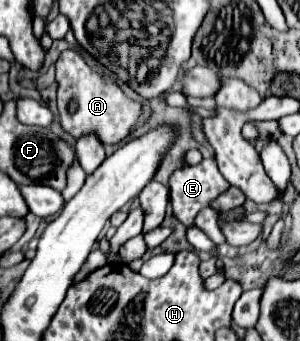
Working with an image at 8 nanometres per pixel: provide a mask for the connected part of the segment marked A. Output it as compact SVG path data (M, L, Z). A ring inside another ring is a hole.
M75 50L61 52L55 68L57 68L57 84L59 84L57 88L59 120L69 134L79 138L83 132L97 132L103 144L115 144L121 142L125 136L129 136L133 124L137 122L137 116L141 114L141 104L129 100L113 78L99 76L97 72L93 72ZM71 100L77 102L77 110L73 114L67 110Z

